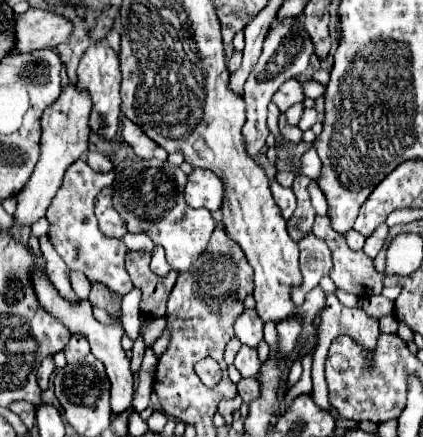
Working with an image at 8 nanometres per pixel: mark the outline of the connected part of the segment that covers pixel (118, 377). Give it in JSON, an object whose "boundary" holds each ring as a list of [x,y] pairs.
{"boundary":[[[33,270],[31,272],[31,286],[35,290],[35,296],[39,298],[41,306],[55,316],[59,322],[63,322],[71,334],[81,334],[89,344],[91,344],[91,352],[95,358],[103,360],[105,368],[107,368],[107,376],[111,382],[111,410],[123,412],[127,408],[131,408],[131,400],[133,400],[133,374],[131,374],[131,366],[129,366],[129,358],[121,346],[121,338],[123,338],[123,328],[121,326],[105,326],[101,324],[95,314],[93,314],[93,306],[89,300],[77,300],[71,302],[67,298],[61,296],[61,292],[55,288],[55,284],[49,280],[49,276],[43,270]]]}

